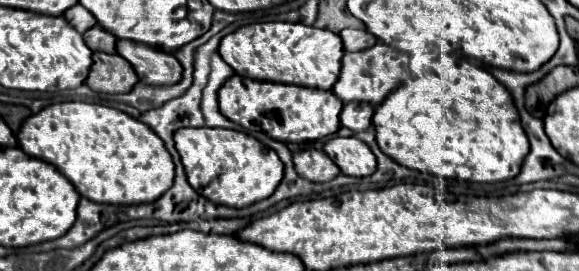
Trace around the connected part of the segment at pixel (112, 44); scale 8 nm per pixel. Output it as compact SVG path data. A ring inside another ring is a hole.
M94 25L84 33L84 41L92 51L104 51L104 53L116 53L116 37L104 31L102 27Z

